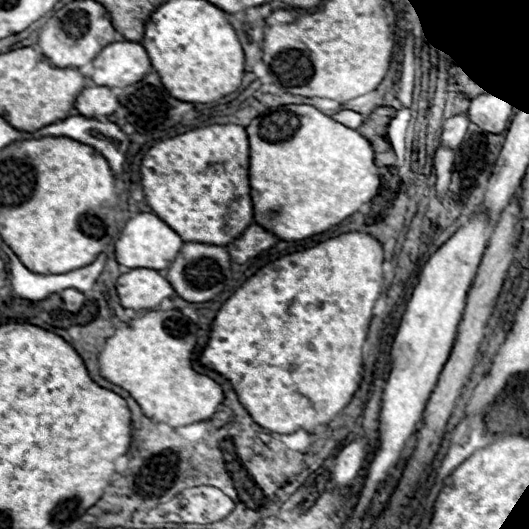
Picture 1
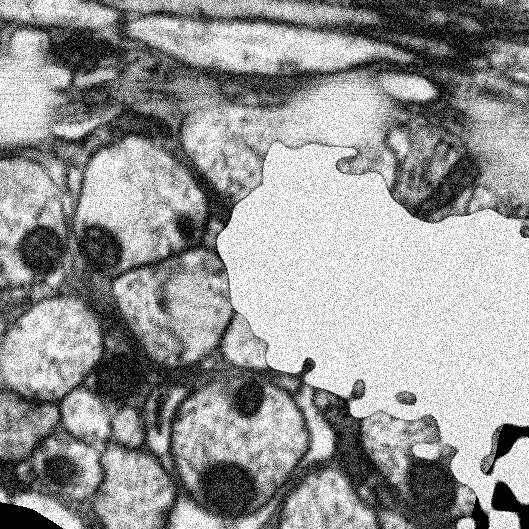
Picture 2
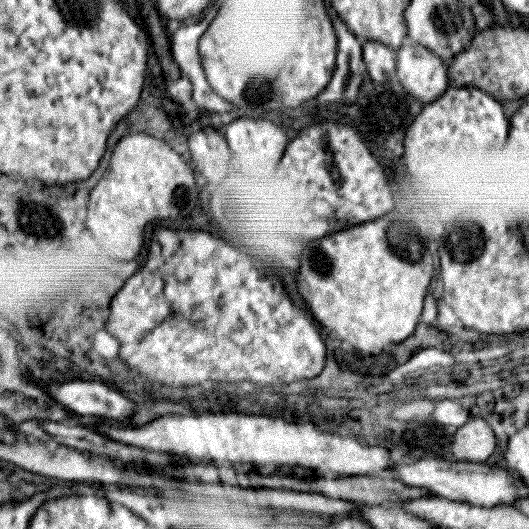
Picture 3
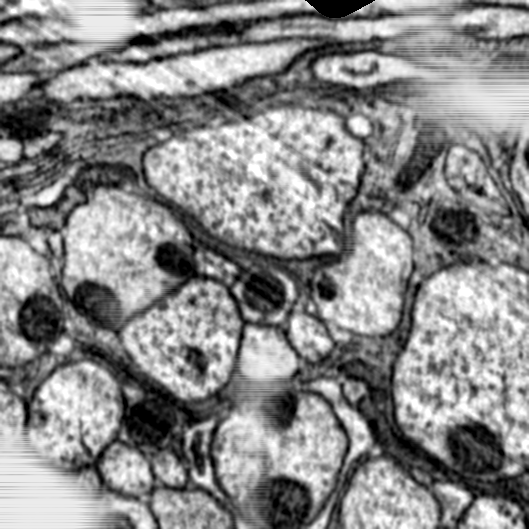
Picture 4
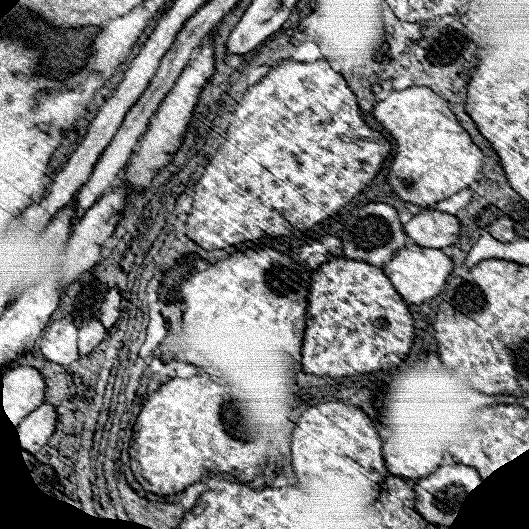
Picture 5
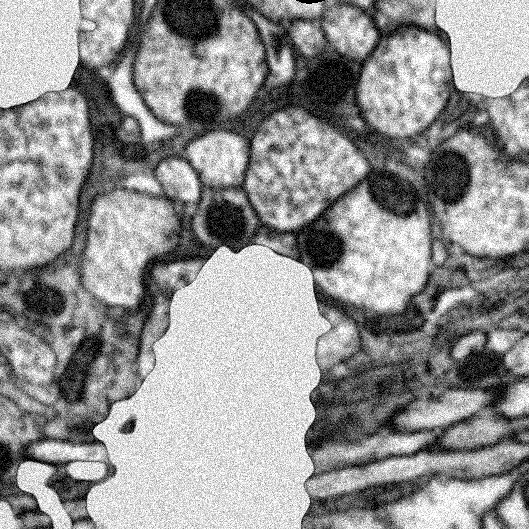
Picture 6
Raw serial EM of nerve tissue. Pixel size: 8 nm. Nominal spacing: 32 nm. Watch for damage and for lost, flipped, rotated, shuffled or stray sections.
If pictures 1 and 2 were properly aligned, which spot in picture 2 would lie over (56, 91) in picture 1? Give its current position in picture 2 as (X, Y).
(129, 470)

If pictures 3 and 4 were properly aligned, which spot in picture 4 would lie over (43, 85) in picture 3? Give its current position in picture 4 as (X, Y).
(488, 360)

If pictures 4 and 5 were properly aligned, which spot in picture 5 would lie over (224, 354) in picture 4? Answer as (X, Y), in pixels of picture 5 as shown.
(391, 303)

